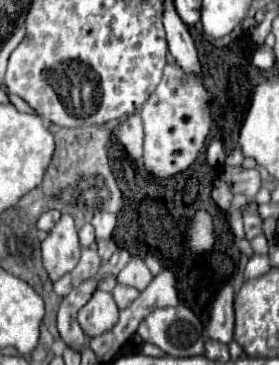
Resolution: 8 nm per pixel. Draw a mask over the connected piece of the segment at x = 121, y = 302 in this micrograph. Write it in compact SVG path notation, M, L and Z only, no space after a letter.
M117 284L111 294L113 294L113 298L115 298L115 302L117 302L119 308L127 308L127 306L139 296L139 290L135 290L135 288L131 288L131 286Z

